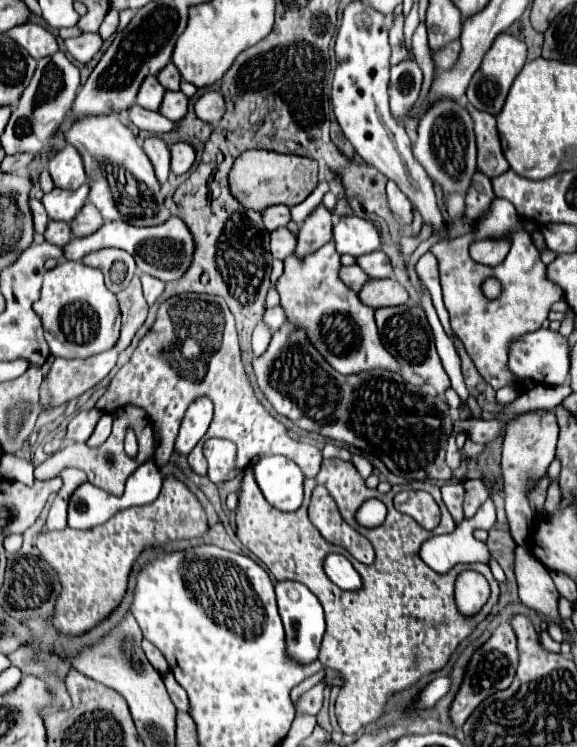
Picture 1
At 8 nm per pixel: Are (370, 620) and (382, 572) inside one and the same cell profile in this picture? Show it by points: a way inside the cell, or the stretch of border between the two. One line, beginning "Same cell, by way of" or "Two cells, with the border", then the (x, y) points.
Same cell, by way of (384, 597)

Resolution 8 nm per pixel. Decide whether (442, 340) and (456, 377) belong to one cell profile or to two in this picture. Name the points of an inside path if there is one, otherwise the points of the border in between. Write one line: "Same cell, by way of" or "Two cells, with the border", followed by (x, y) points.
Same cell, by way of (450, 359)

